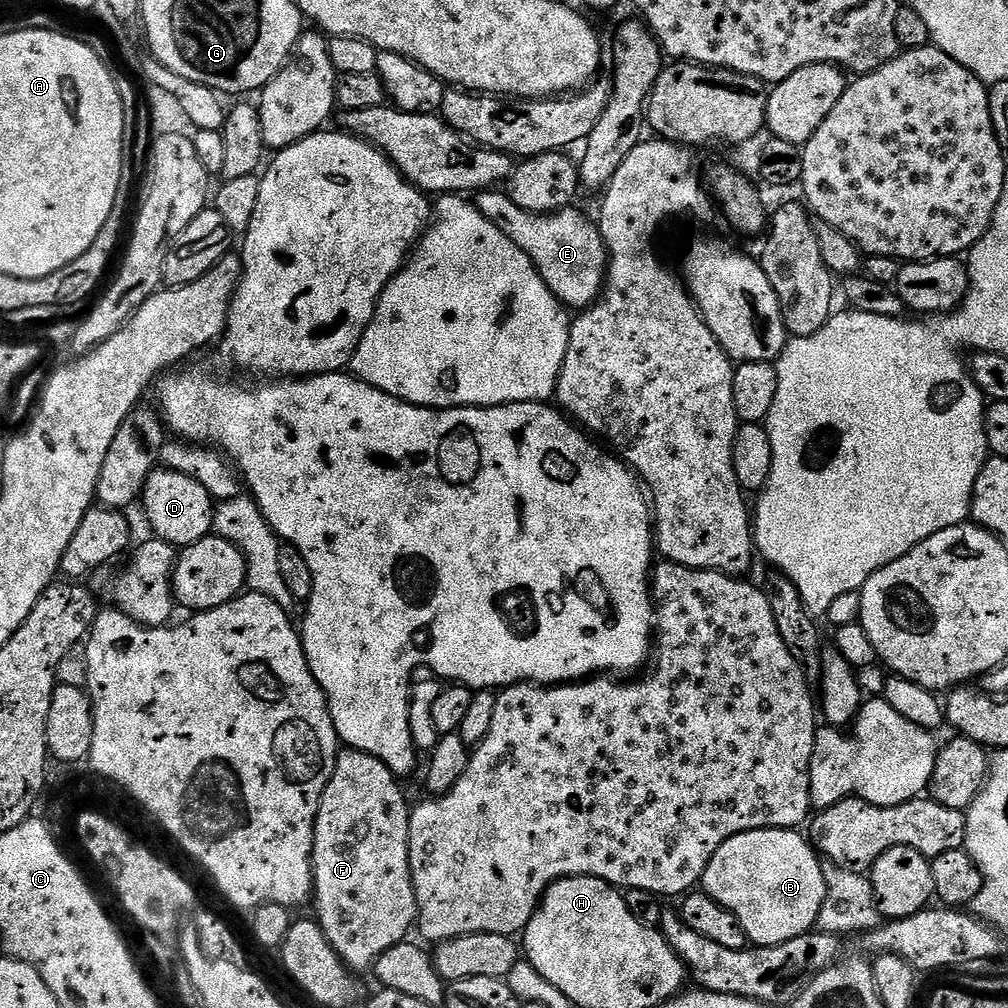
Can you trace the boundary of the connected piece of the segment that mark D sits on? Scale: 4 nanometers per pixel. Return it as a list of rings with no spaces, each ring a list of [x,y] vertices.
[[[157,467],[144,487],[143,504],[148,524],[152,527],[151,535],[173,544],[178,550],[188,548],[213,531],[214,499],[201,482],[178,470]]]

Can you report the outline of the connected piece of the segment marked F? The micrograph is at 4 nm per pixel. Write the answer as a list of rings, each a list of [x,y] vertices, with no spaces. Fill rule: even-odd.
[[[344,750],[337,755],[336,769],[320,799],[320,809],[316,815],[316,829],[314,830],[314,846],[312,847],[312,886],[314,889],[314,905],[316,904],[314,916],[320,925],[320,929],[326,934],[332,949],[353,970],[371,969],[380,955],[386,950],[390,950],[390,946],[405,943],[409,939],[408,931],[411,928],[413,931],[416,924],[416,895],[410,874],[410,850],[408,849],[410,842],[410,826],[408,825],[410,803],[408,804],[407,798],[404,797],[400,784],[401,781],[398,777],[378,758],[374,758],[365,752]]]

